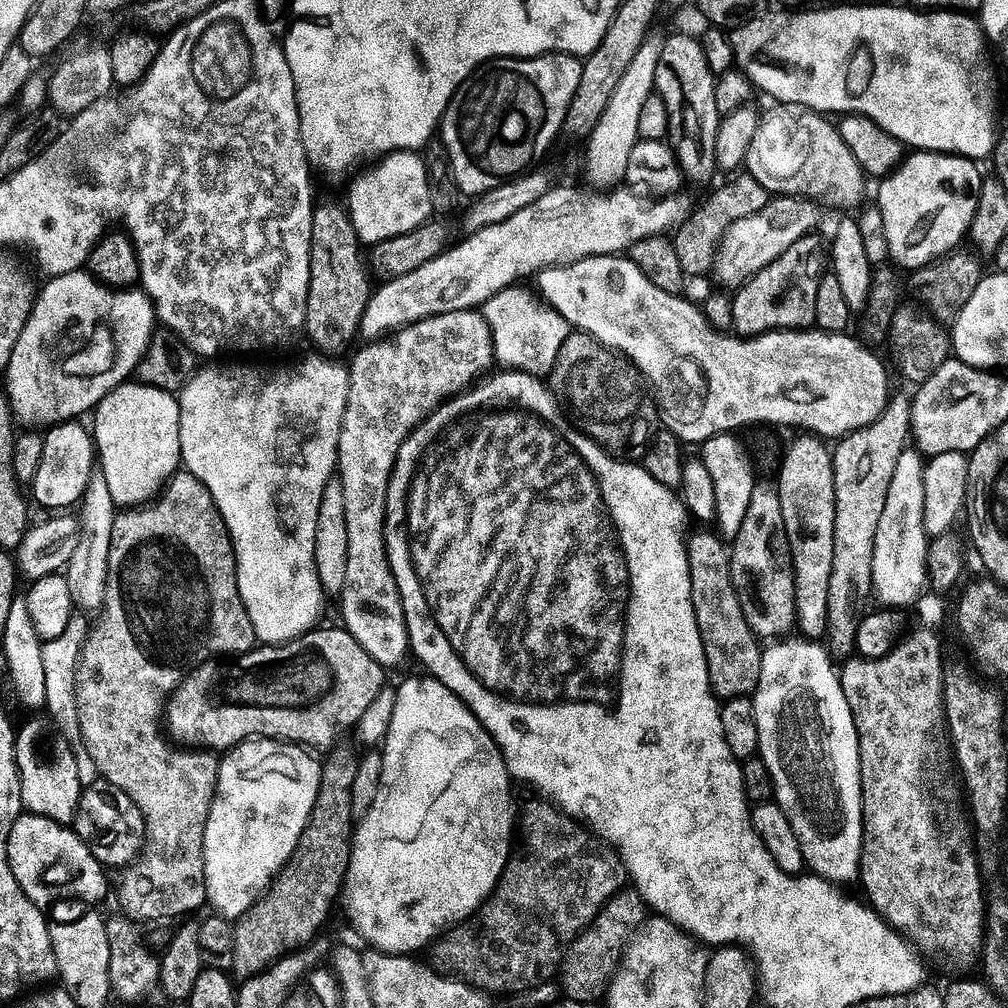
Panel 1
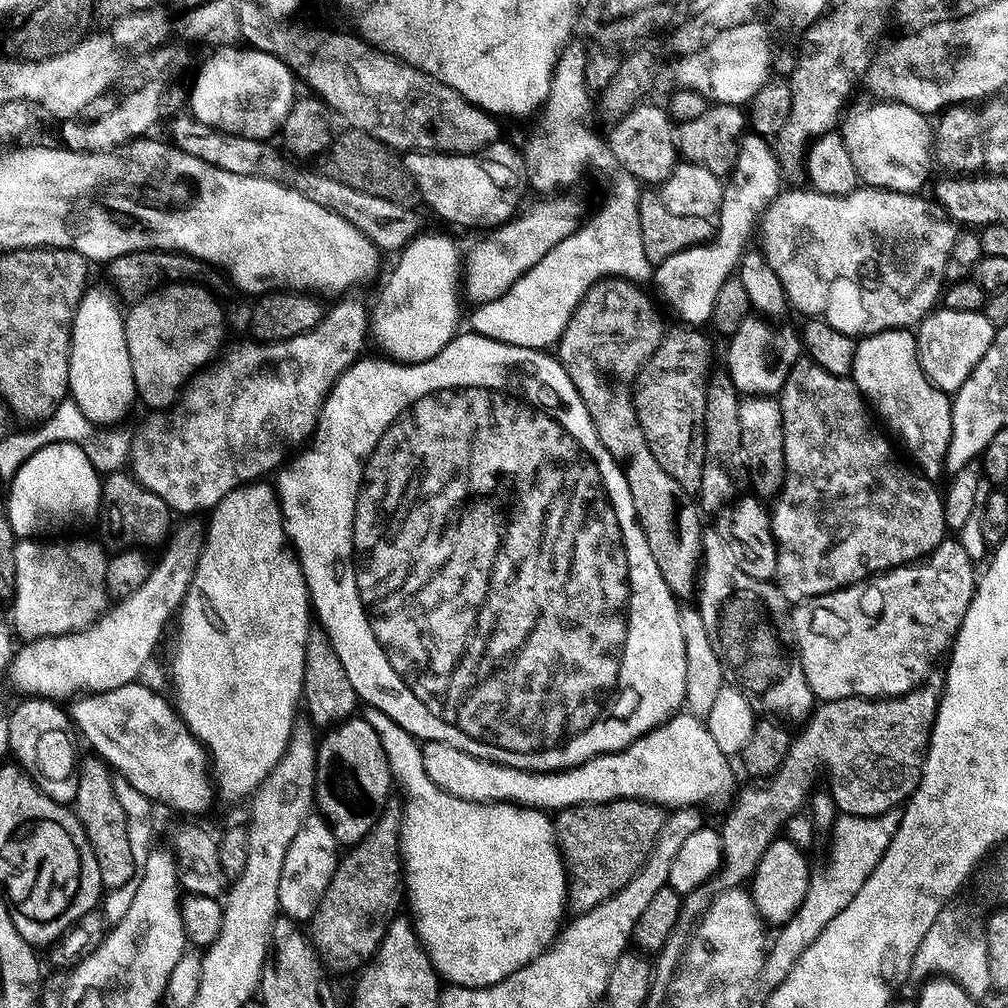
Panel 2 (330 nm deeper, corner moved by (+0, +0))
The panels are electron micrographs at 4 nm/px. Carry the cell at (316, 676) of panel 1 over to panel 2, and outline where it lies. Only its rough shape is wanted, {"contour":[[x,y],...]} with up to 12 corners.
{"contour":[[363,718],[319,741],[315,807],[351,850],[393,799]]}

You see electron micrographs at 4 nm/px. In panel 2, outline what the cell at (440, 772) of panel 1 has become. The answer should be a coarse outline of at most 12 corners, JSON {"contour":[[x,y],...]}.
{"contour":[[362,718],[404,783],[406,904],[436,971],[489,988],[556,943],[543,811],[472,804]]}

